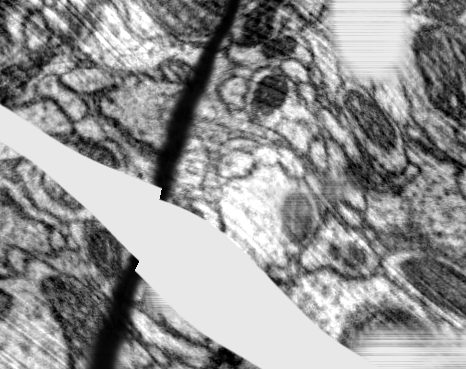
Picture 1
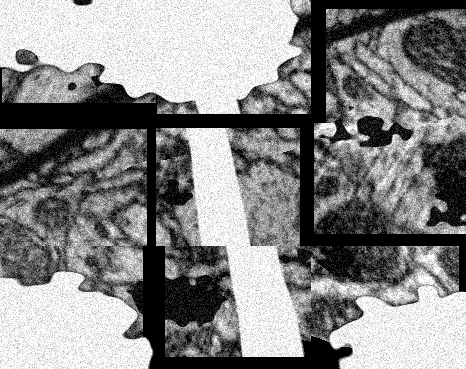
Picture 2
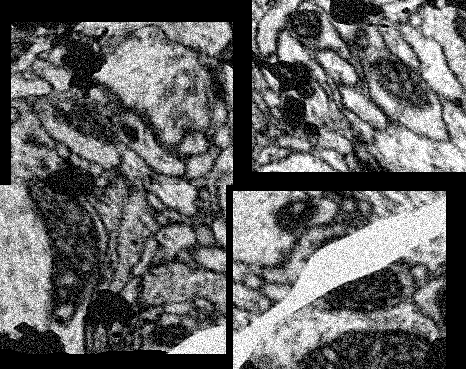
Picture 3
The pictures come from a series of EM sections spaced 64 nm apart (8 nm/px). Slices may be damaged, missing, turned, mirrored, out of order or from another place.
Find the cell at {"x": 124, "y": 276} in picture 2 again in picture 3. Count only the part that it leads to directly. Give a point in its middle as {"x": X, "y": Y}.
{"x": 179, "y": 239}

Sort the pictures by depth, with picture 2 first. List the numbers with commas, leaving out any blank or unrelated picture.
2, 3, 1

